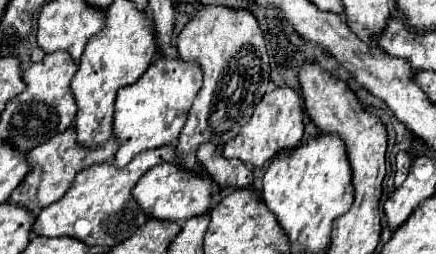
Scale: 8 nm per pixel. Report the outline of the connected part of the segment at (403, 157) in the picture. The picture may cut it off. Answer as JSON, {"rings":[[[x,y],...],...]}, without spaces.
{"rings":[[[399,152],[397,158],[395,158],[395,164],[397,164],[397,170],[395,170],[395,188],[399,188],[405,182],[405,176],[409,174],[409,168],[411,168],[409,154],[407,152]]]}

